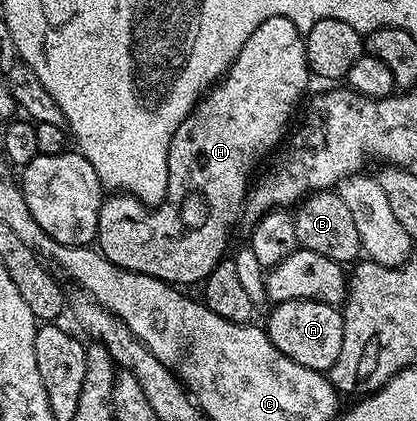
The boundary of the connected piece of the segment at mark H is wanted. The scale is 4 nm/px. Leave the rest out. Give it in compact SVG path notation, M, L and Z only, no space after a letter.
M283 17L264 19L264 23L260 23L260 27L256 27L256 31L252 31L248 43L244 43L244 47L240 47L240 55L236 55L236 59L230 64L229 71L222 76L217 84L206 90L204 96L194 106L194 110L184 118L180 123L180 127L176 127L176 135L172 135L172 143L168 147L168 187L166 188L165 199L153 207L144 207L142 202L137 201L129 193L118 191L103 200L100 207L100 215L98 216L98 235L96 238L98 252L104 254L116 267L127 269L133 273L152 275L156 279L166 281L169 285L175 287L187 287L186 285L194 284L197 286L199 283L205 282L206 276L227 256L226 244L230 241L230 232L233 231L238 217L240 221L243 216L246 204L246 190L251 184L256 170L259 168L258 160L266 152L269 154L271 151L277 150L280 142L287 136L288 128L286 129L286 124L289 123L290 116L294 113L294 108L298 104L300 104L299 106L303 104L304 98L307 96L308 81L311 81L311 79L312 74L308 70L307 57L305 55L304 33L294 26L292 19L284 19Z

